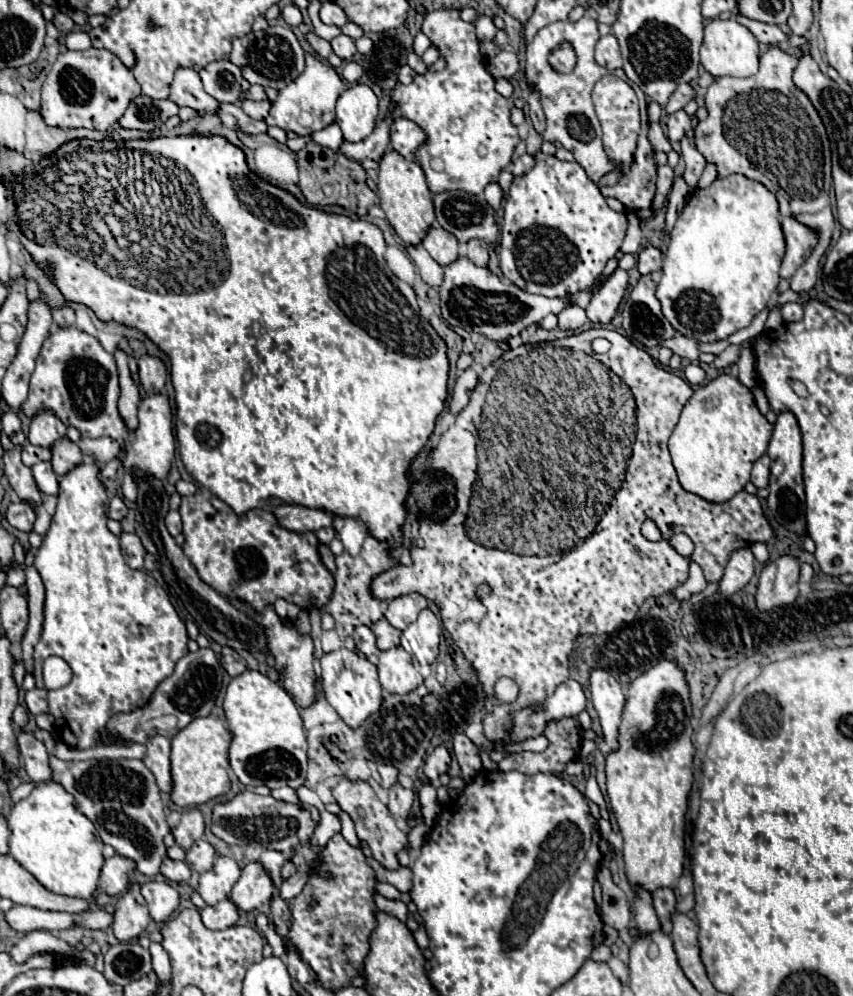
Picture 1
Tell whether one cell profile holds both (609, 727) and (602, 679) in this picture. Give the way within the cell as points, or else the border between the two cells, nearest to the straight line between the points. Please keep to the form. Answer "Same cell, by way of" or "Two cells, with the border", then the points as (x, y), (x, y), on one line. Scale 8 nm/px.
Same cell, by way of (604, 694)

